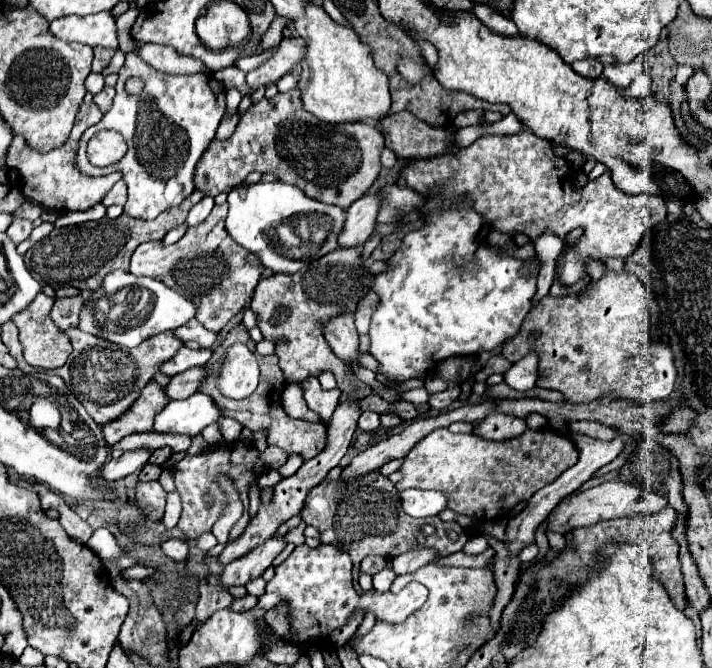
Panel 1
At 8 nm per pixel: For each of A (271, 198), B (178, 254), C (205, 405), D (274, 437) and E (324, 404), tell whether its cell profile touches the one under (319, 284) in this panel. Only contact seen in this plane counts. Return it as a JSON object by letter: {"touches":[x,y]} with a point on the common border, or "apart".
{"A":{"touches":[305,265]},"B":{"touches":[254,289]},"C":"apart","D":{"touches":[281,368]},"E":{"touches":[308,377]}}

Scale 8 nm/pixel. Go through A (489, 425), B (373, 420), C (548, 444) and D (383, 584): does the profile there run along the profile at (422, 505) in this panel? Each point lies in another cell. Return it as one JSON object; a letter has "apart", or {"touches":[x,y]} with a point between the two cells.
{"A":"apart","B":"apart","C":{"touches":[429,490]},"D":"apart"}

